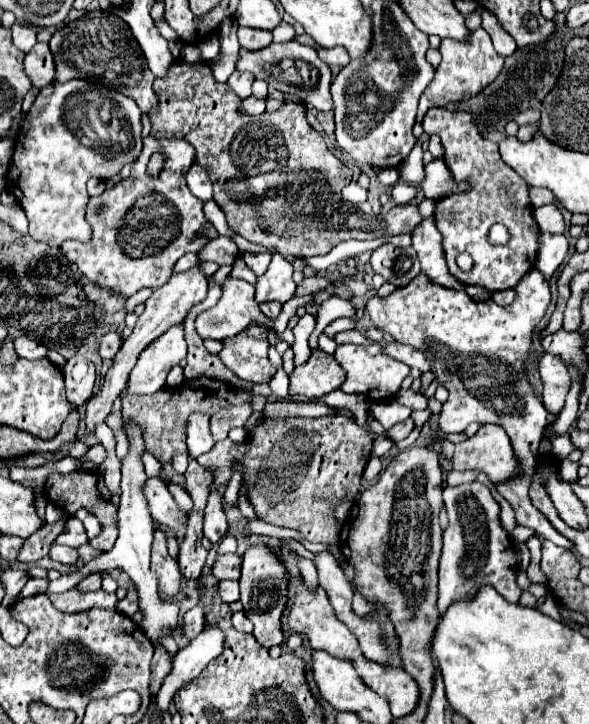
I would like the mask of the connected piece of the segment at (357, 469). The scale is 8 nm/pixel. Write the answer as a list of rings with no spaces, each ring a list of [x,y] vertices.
[[[325,415],[315,419],[279,419],[269,421],[265,419],[261,425],[255,427],[251,439],[243,445],[227,441],[215,443],[215,447],[199,457],[199,465],[207,469],[215,469],[215,481],[211,489],[223,485],[231,477],[231,461],[243,463],[243,481],[249,487],[249,499],[255,507],[255,513],[261,521],[287,527],[297,531],[303,539],[313,543],[329,543],[335,545],[339,541],[339,527],[335,525],[335,507],[343,501],[353,503],[359,495],[361,487],[361,475],[371,455],[373,437],[365,427],[359,427],[351,417],[347,415]]]

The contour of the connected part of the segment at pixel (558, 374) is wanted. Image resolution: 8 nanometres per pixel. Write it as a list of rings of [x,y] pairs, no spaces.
[[[545,353],[543,359],[539,361],[539,373],[543,379],[543,405],[549,413],[557,415],[571,387],[565,363],[559,357]]]

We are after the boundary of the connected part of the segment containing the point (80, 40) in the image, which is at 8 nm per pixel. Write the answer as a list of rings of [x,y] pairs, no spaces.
[[[103,11],[87,13],[85,17],[55,31],[49,43],[57,67],[55,79],[59,83],[65,83],[69,79],[89,79],[93,83],[103,83],[109,89],[133,97],[139,109],[147,113],[157,105],[157,95],[151,89],[155,75],[147,67],[143,51],[129,31],[131,29],[127,29],[127,23],[123,19]]]

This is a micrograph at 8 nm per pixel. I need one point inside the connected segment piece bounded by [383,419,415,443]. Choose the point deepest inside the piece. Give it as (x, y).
(401, 430)

